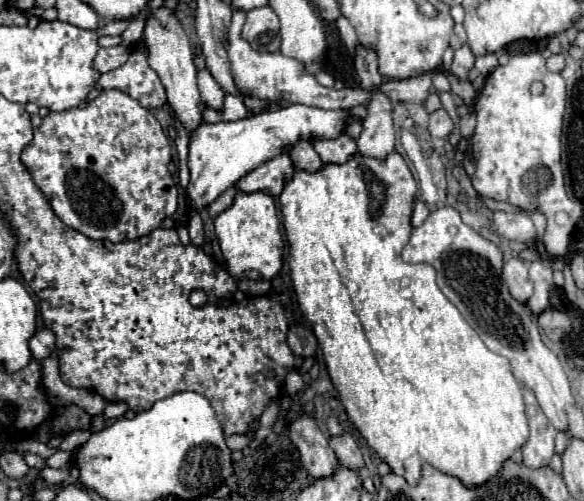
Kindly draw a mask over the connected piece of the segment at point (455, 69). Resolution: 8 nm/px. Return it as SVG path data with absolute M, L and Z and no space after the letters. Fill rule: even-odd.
M463 45L461 49L455 51L455 59L453 59L453 65L451 65L451 73L461 79L461 81L467 81L467 75L469 75L469 69L475 65L475 57L469 49L469 45Z

